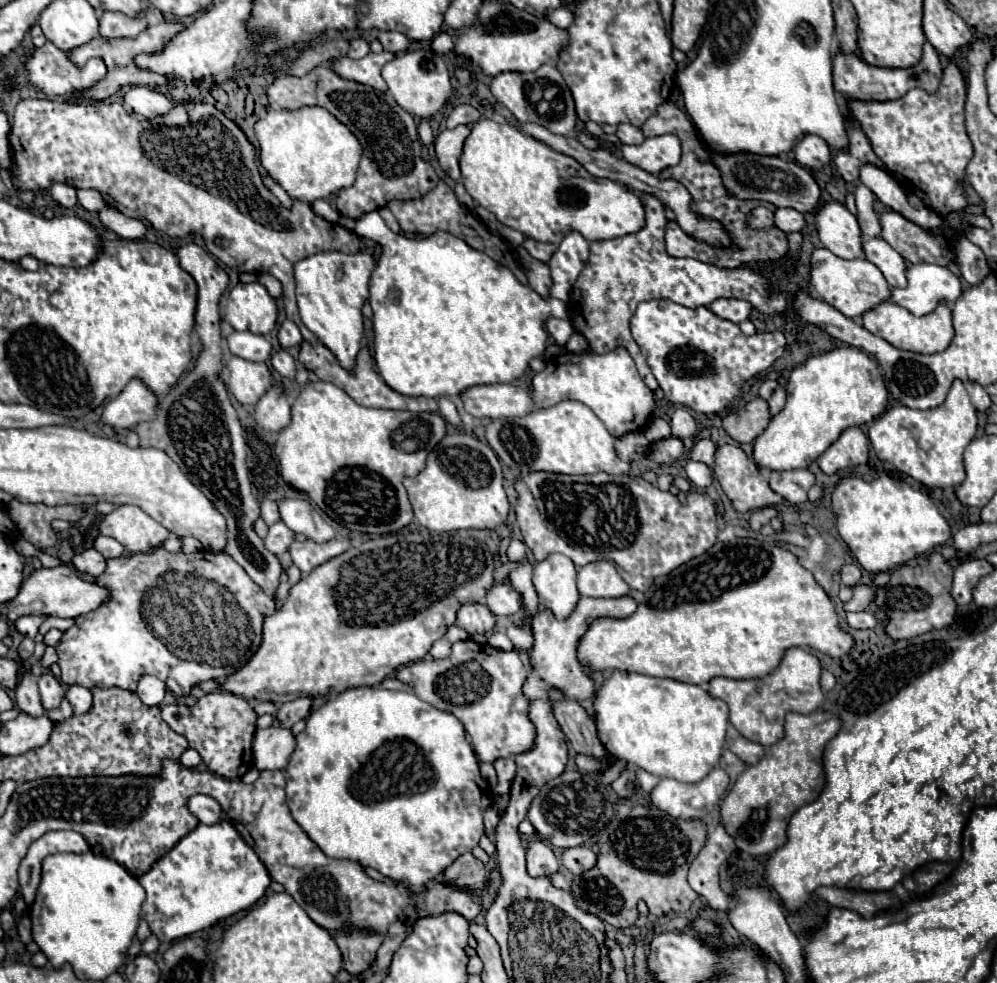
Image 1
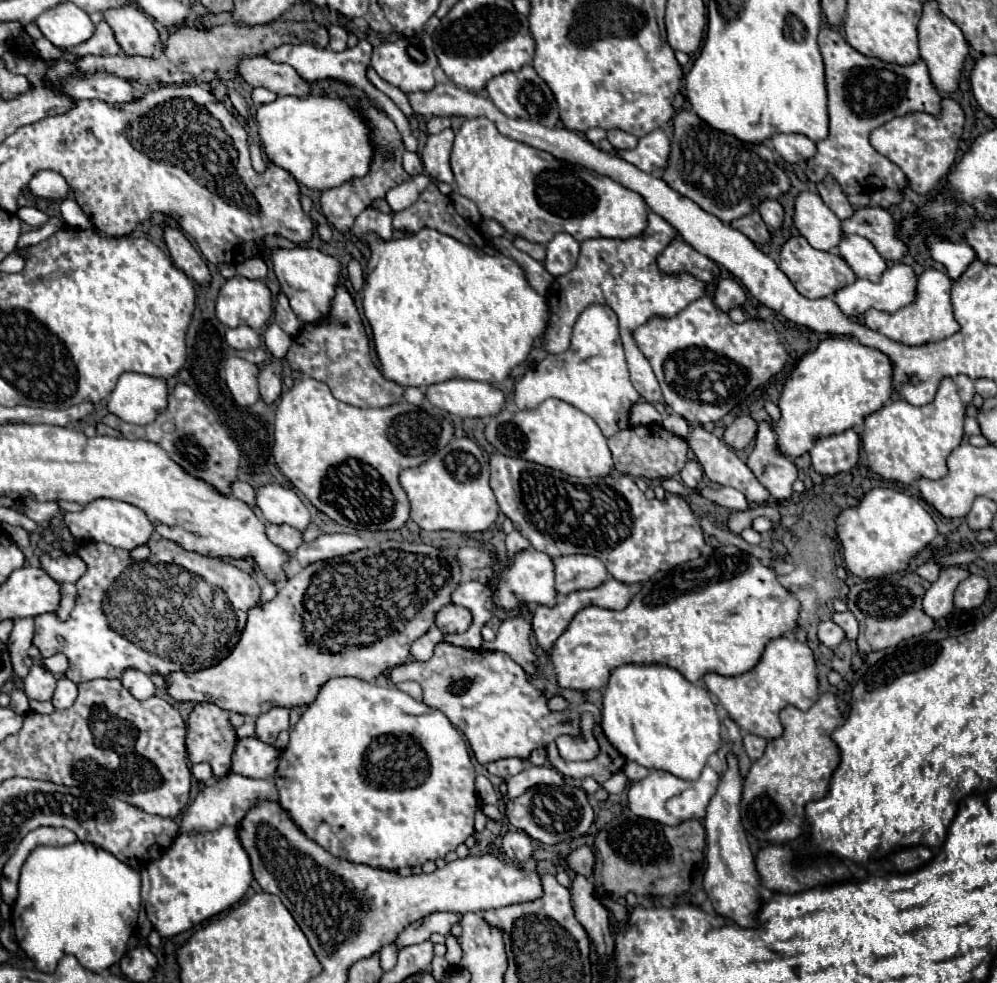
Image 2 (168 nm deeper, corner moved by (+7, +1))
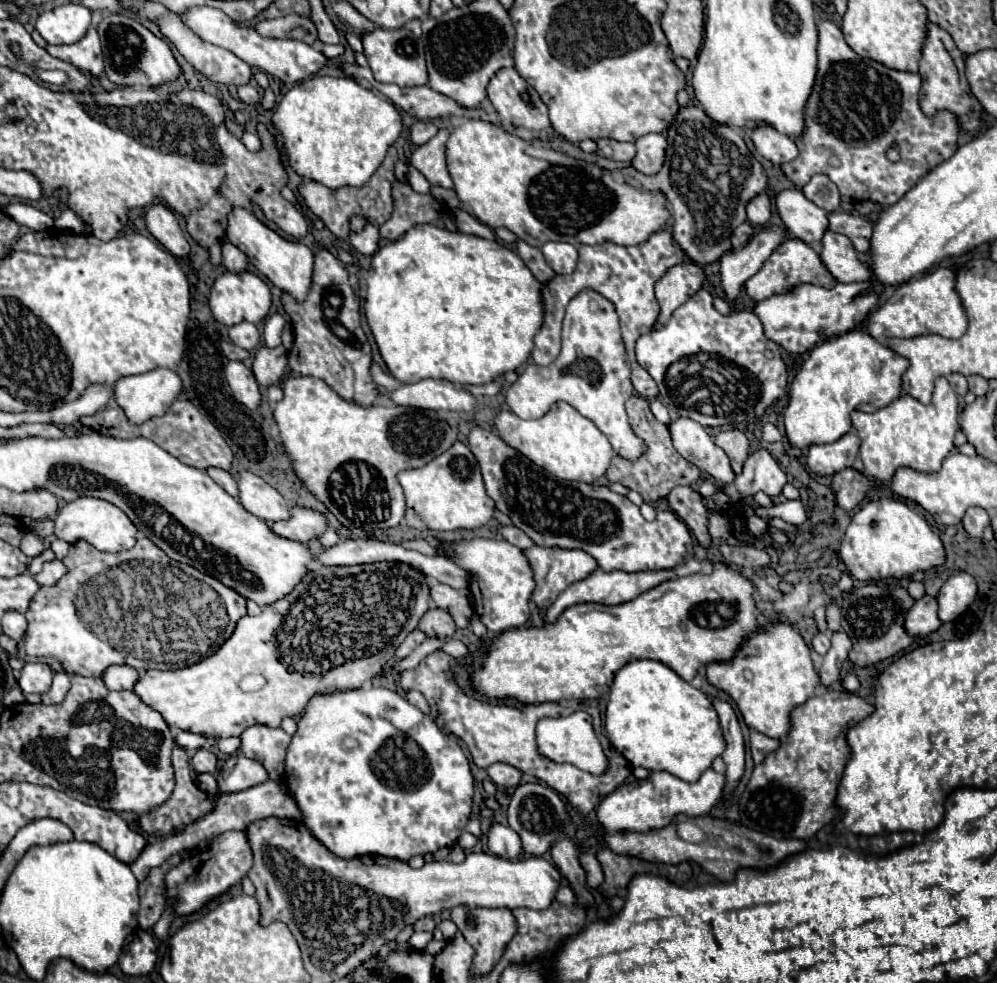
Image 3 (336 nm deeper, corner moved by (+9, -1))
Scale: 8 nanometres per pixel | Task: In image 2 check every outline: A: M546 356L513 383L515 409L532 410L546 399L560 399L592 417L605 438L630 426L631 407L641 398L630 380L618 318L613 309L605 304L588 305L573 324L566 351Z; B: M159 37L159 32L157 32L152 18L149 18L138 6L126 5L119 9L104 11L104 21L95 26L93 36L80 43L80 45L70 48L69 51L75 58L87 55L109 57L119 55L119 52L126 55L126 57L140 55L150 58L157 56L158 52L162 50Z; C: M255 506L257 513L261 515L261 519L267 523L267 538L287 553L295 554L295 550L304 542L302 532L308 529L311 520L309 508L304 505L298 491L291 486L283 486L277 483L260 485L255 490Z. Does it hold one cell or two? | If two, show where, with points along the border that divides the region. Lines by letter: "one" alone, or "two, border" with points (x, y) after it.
A: one
B: two, border (104, 21), (112, 31), (120, 51)
C: two, border (267, 524), (290, 524), (301, 532)

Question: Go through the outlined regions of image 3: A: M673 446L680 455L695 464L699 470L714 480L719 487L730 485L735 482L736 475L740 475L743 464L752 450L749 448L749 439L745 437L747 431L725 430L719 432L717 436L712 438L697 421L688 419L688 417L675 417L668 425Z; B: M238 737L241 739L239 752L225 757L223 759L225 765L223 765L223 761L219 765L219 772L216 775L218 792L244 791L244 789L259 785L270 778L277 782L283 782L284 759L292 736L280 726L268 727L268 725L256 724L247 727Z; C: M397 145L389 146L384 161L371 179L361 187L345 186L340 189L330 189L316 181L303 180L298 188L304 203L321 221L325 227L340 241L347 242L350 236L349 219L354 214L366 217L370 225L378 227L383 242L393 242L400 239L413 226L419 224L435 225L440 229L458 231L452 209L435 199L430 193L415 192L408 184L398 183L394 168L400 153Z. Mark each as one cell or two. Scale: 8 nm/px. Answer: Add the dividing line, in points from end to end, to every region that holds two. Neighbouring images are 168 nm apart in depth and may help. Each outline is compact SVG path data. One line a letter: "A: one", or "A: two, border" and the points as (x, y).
A: two, border (714, 438), (713, 441), (726, 454), (730, 467), (736, 474)
B: two, border (239, 752), (256, 758), (264, 766), (270, 777)
C: two, border (396, 180), (391, 186), (392, 212), (378, 228)

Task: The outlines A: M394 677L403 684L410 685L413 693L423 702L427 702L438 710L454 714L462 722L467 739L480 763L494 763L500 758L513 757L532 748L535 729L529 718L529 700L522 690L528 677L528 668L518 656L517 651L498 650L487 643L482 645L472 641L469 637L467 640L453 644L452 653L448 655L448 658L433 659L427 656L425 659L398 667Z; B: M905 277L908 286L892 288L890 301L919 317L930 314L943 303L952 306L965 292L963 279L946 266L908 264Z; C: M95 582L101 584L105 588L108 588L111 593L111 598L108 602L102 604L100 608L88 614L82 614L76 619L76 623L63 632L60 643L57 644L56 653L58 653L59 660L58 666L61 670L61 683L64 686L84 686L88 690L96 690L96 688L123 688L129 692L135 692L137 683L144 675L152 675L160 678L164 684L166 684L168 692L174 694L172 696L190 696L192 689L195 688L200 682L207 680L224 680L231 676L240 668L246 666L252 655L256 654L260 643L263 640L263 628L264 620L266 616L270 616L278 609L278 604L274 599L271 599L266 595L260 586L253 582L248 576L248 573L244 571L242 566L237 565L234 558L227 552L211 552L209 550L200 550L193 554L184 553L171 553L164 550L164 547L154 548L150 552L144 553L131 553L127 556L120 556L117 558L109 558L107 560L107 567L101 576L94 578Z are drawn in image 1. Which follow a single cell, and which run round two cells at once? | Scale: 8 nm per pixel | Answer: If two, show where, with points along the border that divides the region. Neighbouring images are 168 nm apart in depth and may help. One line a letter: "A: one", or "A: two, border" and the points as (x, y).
A: one
B: one
C: one

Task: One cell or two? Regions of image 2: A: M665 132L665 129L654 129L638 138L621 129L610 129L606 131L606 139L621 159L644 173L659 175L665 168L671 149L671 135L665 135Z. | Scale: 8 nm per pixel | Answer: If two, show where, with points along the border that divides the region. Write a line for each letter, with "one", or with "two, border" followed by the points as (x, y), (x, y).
A: two, border (638, 138), (637, 144), (633, 148), (617, 152)

